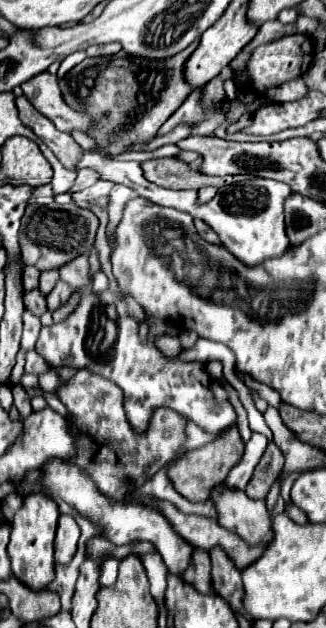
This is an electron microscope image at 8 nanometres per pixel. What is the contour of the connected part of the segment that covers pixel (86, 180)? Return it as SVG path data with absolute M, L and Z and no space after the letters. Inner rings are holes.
M78 170L78 178L76 178L76 182L74 182L74 186L72 186L72 190L82 190L82 188L88 188L88 186L92 186L96 180L96 172L88 172L88 170Z

